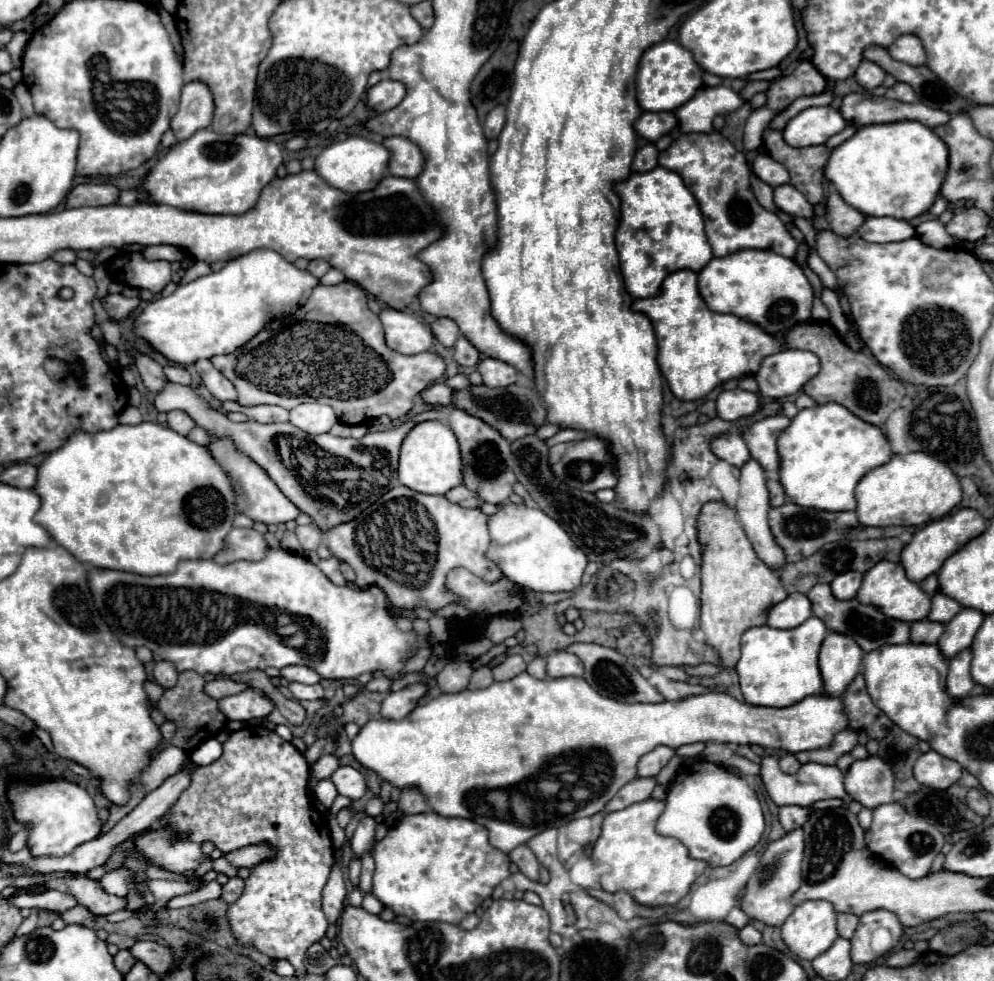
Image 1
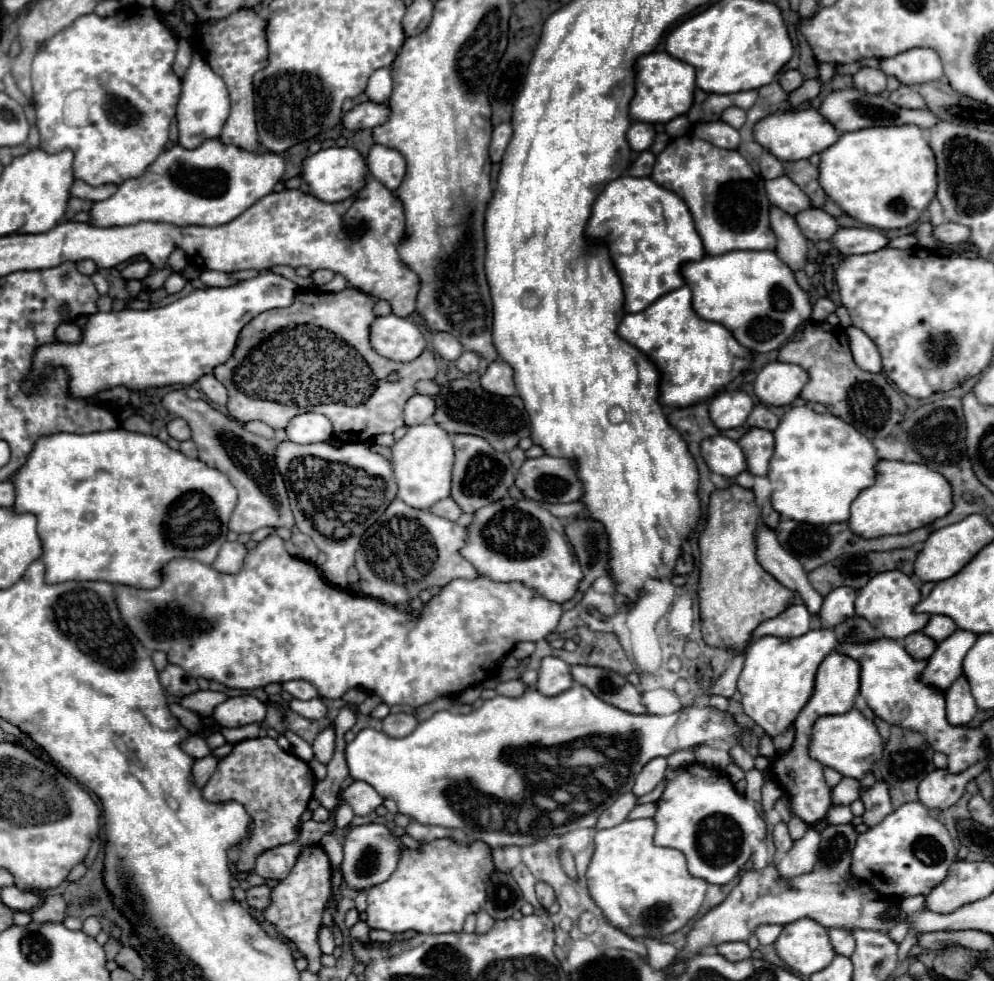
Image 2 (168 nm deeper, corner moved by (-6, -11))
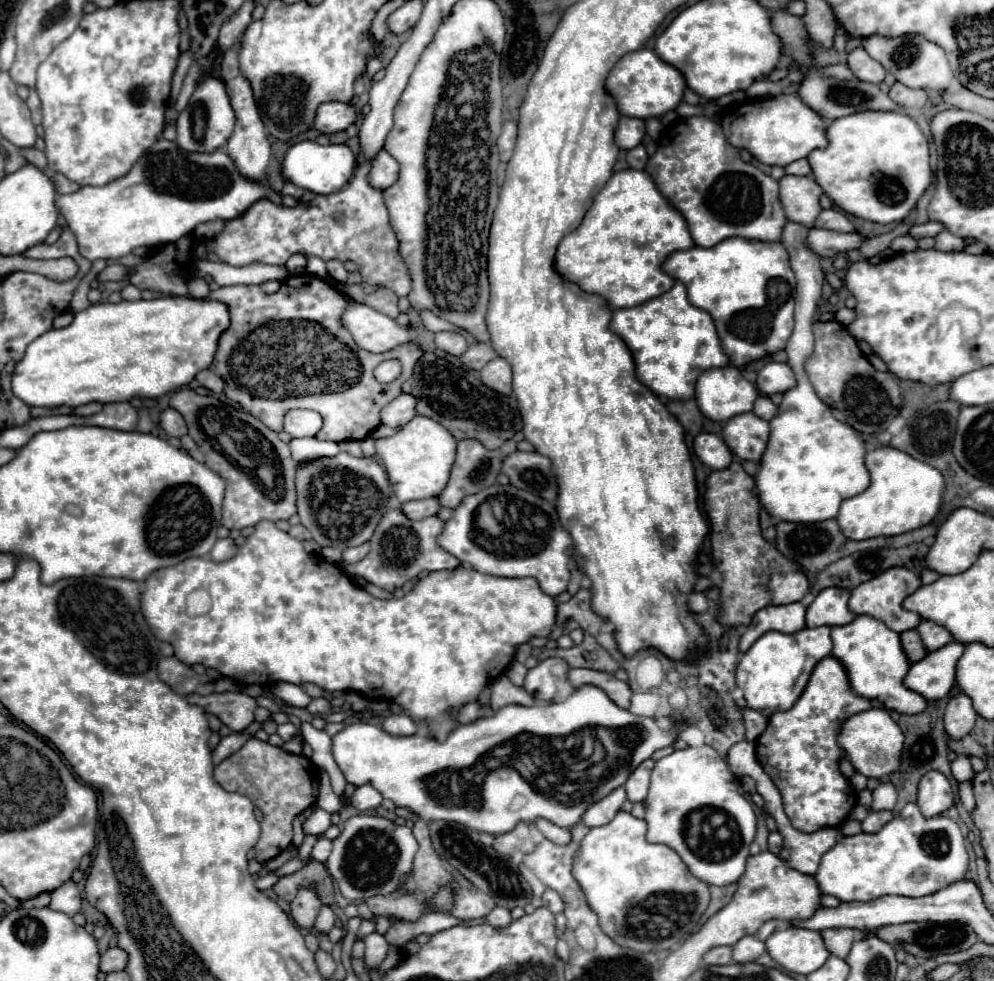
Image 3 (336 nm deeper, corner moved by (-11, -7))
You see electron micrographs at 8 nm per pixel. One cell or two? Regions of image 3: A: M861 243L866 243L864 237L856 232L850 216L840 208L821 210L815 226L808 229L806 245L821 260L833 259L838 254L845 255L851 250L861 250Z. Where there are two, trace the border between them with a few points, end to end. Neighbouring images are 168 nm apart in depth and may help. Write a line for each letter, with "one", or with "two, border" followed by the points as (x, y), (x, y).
A: two, border (813, 226), (843, 232), (855, 232)

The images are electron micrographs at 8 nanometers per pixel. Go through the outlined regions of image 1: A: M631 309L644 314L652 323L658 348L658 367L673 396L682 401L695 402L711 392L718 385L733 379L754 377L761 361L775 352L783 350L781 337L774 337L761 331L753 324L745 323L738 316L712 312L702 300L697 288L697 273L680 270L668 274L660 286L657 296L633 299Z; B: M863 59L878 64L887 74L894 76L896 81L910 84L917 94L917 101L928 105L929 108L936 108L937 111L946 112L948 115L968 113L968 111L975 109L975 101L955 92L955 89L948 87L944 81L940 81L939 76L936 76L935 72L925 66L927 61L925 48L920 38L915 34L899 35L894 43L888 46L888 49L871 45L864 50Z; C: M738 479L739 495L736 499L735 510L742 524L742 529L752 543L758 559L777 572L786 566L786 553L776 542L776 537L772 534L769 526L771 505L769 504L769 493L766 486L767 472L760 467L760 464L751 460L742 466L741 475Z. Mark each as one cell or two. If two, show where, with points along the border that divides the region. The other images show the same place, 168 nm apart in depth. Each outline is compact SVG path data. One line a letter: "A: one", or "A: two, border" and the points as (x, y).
A: one
B: two, border (887, 49), (888, 54), (893, 59), (898, 59), (911, 65), (924, 65)
C: one

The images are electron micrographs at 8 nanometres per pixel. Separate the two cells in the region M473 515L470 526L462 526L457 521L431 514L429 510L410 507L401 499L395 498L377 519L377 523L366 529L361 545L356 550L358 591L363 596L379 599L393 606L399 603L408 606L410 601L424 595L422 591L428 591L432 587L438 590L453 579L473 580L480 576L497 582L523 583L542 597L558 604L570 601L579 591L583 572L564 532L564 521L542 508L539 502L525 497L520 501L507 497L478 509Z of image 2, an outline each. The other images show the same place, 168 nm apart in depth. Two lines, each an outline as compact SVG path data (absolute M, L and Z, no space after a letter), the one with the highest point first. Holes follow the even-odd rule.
M507 497L478 509L473 515L473 521L470 526L467 526L466 546L460 550L460 553L463 558L474 565L480 576L497 582L523 583L529 589L537 591L542 597L558 604L570 601L579 591L583 572L575 558L574 550L568 542L566 532L564 532L564 521L558 516L552 515L546 508L542 508L539 502L525 497L520 501Z
M395 498L384 514L377 519L377 523L368 527L365 535L362 535L361 545L355 554L355 569L359 576L357 589L363 596L379 599L388 605L401 603L408 606L410 601L424 595L422 591L428 591L432 587L438 590L453 579L477 579L480 577L478 570L475 570L474 565L460 553L460 550L466 546L467 536L467 526L431 514L429 510L410 507L401 499Z

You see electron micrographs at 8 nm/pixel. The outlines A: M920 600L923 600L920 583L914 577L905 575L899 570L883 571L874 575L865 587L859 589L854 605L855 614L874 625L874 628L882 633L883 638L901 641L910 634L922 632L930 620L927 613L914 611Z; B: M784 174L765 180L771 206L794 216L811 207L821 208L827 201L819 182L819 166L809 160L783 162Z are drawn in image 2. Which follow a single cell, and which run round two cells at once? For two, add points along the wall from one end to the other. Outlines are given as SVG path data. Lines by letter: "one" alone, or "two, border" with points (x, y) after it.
A: one
B: two, border (784, 174), (807, 196), (811, 205)

